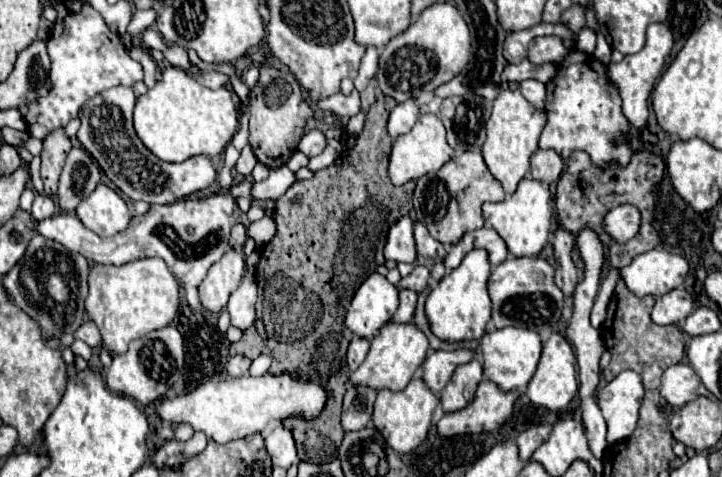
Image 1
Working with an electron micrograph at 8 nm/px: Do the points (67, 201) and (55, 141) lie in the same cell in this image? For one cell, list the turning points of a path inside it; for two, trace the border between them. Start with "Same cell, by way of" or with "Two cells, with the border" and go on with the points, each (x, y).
Two cells, with the border (54, 198), (57, 194), (57, 189), (59, 188), (59, 179), (66, 158), (68, 157), (70, 150), (73, 148), (74, 143)

